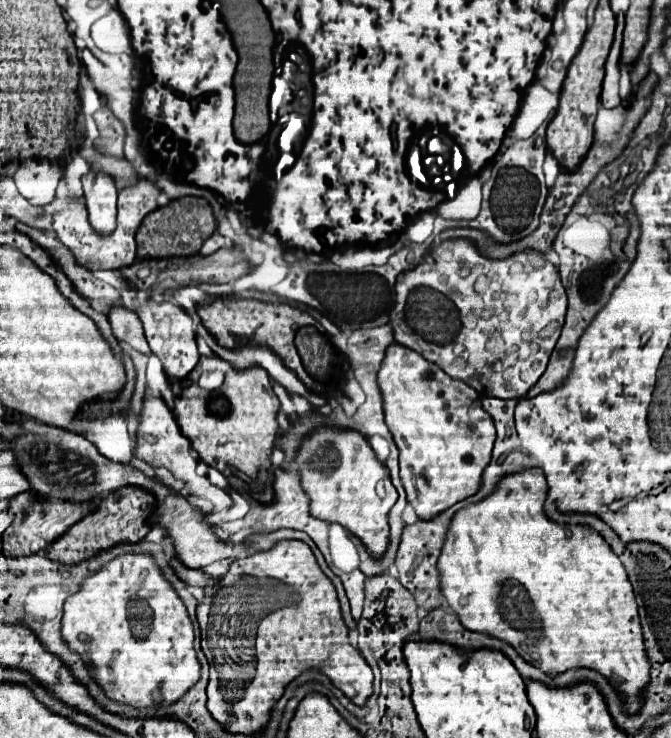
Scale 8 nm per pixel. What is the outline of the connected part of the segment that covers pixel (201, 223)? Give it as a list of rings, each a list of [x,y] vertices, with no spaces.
[[[185,196],[171,200],[167,206],[157,208],[151,212],[139,232],[139,260],[143,258],[171,258],[171,256],[193,256],[201,250],[203,242],[217,230],[217,220],[213,216],[213,208],[205,198],[197,196]]]

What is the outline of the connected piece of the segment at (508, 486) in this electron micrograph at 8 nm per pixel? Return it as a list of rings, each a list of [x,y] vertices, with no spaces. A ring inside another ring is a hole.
[[[525,468],[519,472],[505,474],[497,482],[497,488],[487,498],[473,502],[473,504],[461,508],[459,512],[455,512],[455,516],[451,518],[451,524],[447,528],[445,544],[441,548],[441,556],[437,562],[437,570],[439,570],[439,578],[441,578],[441,592],[447,598],[447,604],[451,606],[451,610],[459,616],[461,624],[467,630],[483,632],[483,634],[489,634],[489,636],[509,642],[527,662],[533,662],[543,672],[557,674],[557,672],[565,672],[565,670],[577,668],[577,666],[595,668],[607,680],[611,680],[611,684],[617,690],[627,694],[625,696],[627,704],[629,704],[627,712],[635,714],[639,710],[639,690],[643,690],[643,686],[647,686],[649,666],[647,666],[647,654],[645,654],[645,644],[643,644],[643,636],[641,636],[641,624],[639,624],[639,616],[637,616],[633,586],[627,578],[627,572],[625,572],[619,556],[611,550],[611,546],[605,542],[605,538],[601,534],[597,534],[591,526],[587,526],[587,524],[559,524],[559,522],[545,516],[543,504],[547,498],[547,490],[549,490],[549,486],[547,486],[547,478],[545,478],[543,470],[541,468],[531,468],[531,470]]]

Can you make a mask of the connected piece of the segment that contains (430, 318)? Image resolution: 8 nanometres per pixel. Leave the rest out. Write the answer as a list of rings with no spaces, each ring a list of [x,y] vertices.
[[[451,238],[437,248],[429,248],[415,268],[399,274],[389,324],[395,342],[435,362],[451,378],[467,382],[481,396],[519,400],[545,372],[565,324],[565,314],[567,294],[559,270],[543,252],[527,248],[507,258],[489,258],[469,238]]]

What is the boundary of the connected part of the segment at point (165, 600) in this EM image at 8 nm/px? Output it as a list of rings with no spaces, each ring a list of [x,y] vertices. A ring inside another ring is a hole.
[[[121,554],[121,556],[115,556],[113,560],[105,562],[97,572],[89,574],[83,580],[83,584],[79,586],[79,590],[65,600],[65,614],[63,614],[63,628],[61,628],[61,632],[63,632],[63,640],[71,646],[71,650],[81,654],[83,662],[89,664],[91,676],[101,684],[101,688],[105,690],[105,694],[111,700],[119,700],[119,702],[125,702],[125,704],[131,704],[131,706],[137,706],[137,708],[153,706],[153,704],[171,704],[171,702],[179,700],[199,680],[199,668],[201,666],[199,666],[199,660],[197,660],[195,648],[193,648],[193,624],[189,620],[187,608],[181,602],[181,598],[177,596],[177,592],[171,586],[171,582],[163,576],[161,568],[157,566],[157,562],[155,562],[155,558],[151,554]]]

